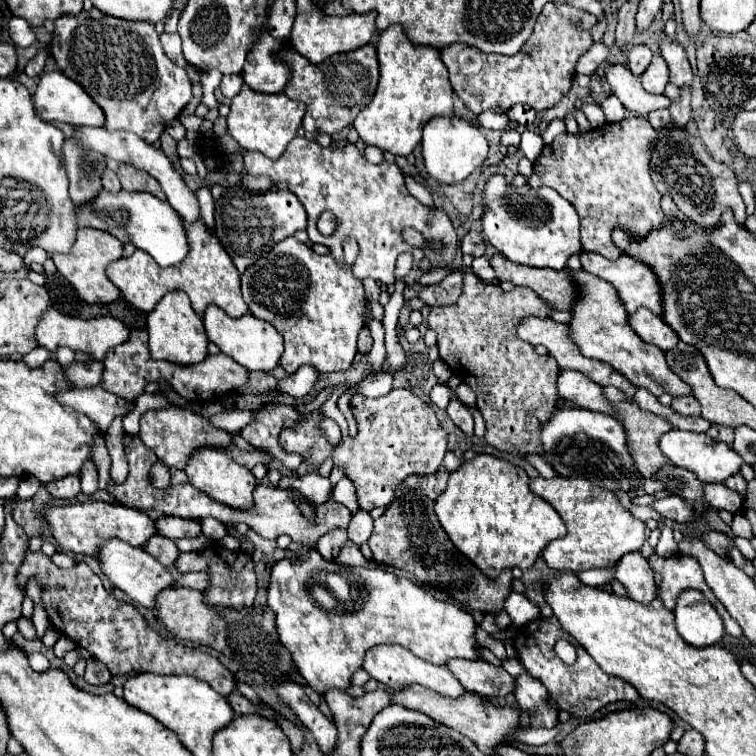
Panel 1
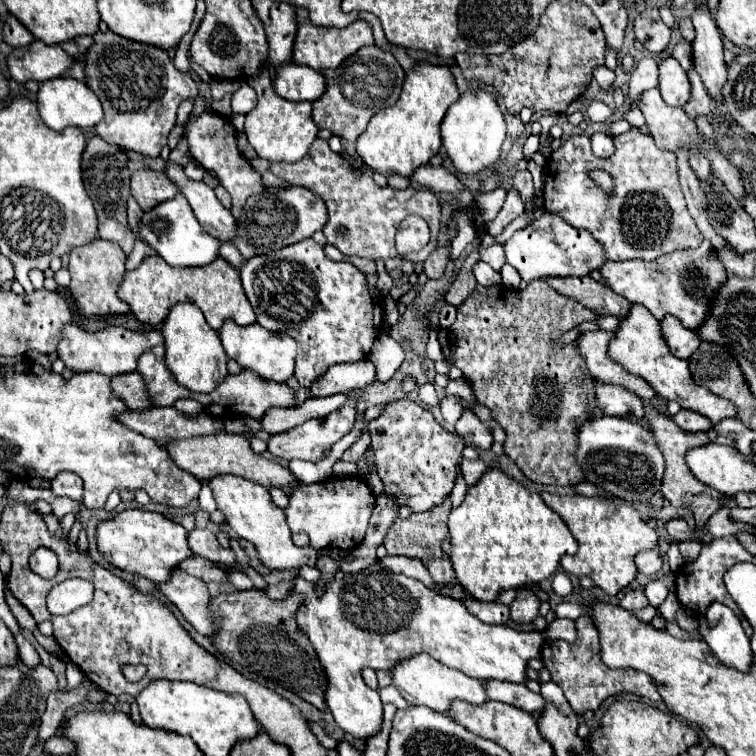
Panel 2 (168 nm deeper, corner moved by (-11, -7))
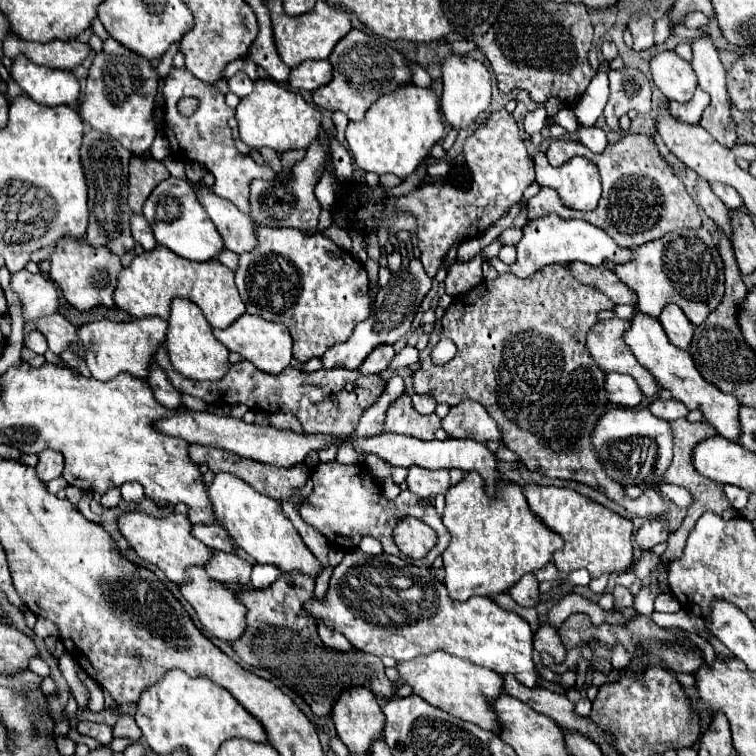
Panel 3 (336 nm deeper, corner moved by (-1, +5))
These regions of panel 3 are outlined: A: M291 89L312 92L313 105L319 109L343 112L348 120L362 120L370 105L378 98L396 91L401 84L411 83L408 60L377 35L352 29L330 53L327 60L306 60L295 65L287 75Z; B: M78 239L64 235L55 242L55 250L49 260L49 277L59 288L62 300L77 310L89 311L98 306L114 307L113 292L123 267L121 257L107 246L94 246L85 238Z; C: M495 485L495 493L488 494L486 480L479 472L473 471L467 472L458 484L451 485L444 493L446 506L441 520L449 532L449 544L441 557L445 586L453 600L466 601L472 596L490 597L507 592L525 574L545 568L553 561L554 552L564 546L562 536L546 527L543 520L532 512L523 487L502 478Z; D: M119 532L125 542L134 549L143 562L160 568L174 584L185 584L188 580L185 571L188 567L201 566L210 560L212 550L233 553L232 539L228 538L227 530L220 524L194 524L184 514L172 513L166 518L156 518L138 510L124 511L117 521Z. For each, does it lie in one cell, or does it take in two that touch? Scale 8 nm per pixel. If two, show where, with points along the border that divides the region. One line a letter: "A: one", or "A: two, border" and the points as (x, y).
A: two, border (327, 58), (330, 65), (330, 79), (312, 92)
B: one
C: one
D: two, border (192, 525), (190, 533), (212, 549)

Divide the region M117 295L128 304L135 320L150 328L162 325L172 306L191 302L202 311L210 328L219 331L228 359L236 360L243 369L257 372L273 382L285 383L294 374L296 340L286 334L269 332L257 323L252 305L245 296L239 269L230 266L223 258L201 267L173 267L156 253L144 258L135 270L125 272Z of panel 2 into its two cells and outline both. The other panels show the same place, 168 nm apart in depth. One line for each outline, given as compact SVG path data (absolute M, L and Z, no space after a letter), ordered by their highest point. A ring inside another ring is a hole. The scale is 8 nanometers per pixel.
M156 253L144 258L135 270L125 272L117 295L128 304L135 320L147 324L150 328L162 325L170 313L170 308L182 302L196 305L206 317L210 328L215 331L219 331L224 321L228 320L234 321L238 326L257 323L252 305L245 296L239 269L230 266L223 258L201 267L173 267Z
M228 320L219 330L219 338L228 359L236 360L243 369L257 372L267 380L278 383L285 383L294 374L297 342L286 334L269 332L260 323L238 326Z

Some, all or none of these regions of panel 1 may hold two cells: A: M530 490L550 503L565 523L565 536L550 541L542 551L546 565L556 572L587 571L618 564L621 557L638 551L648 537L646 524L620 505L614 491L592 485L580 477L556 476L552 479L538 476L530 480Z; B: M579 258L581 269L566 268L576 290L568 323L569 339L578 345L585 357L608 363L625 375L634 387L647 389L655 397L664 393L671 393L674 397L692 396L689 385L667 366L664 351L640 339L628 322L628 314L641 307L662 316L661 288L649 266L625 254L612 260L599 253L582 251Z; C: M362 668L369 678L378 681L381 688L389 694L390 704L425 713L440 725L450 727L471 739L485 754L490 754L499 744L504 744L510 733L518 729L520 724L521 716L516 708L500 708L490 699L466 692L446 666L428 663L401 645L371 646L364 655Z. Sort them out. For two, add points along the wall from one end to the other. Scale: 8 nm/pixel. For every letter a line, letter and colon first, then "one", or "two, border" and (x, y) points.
A: one
B: two, border (582, 267), (587, 272), (595, 274), (608, 282), (615, 290), (623, 308), (628, 313)
C: two, border (381, 686), (400, 688), (406, 684), (417, 683), (444, 696), (452, 697), (466, 692)

